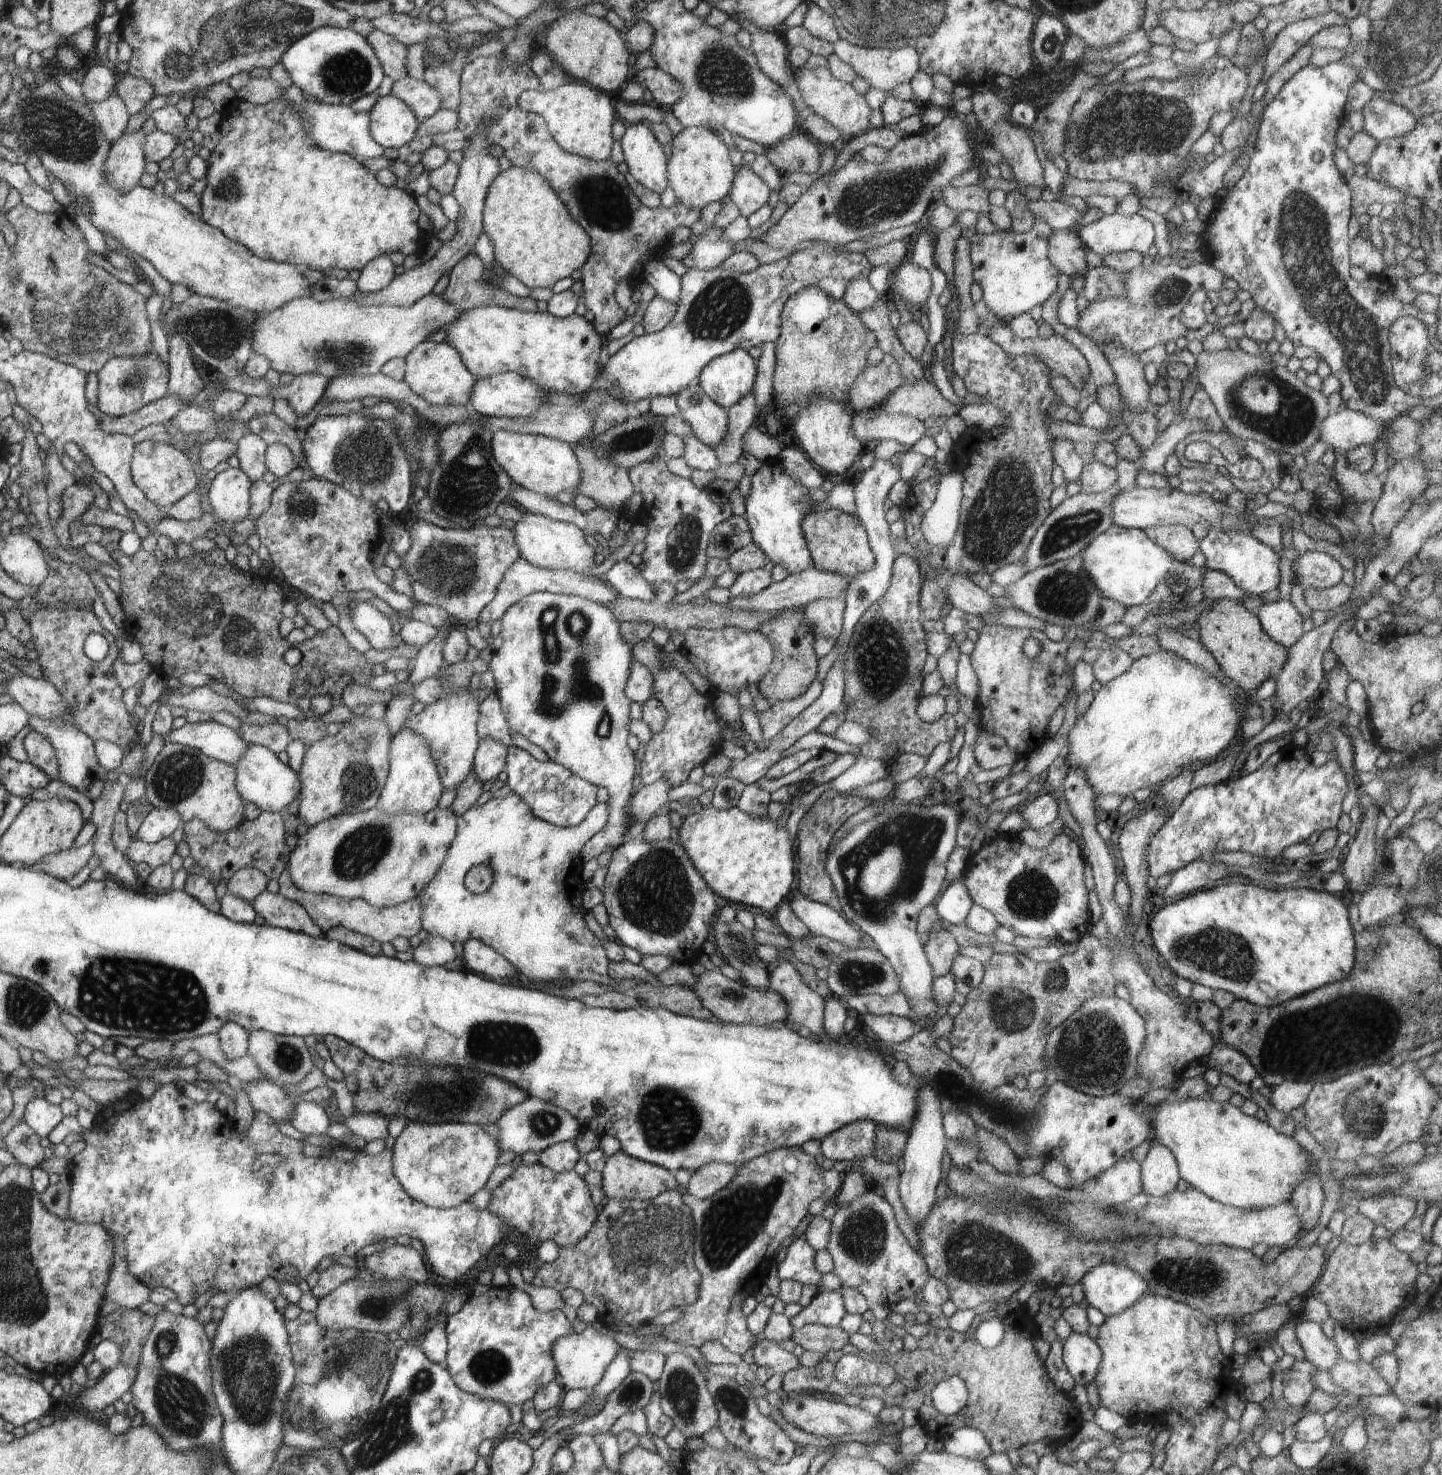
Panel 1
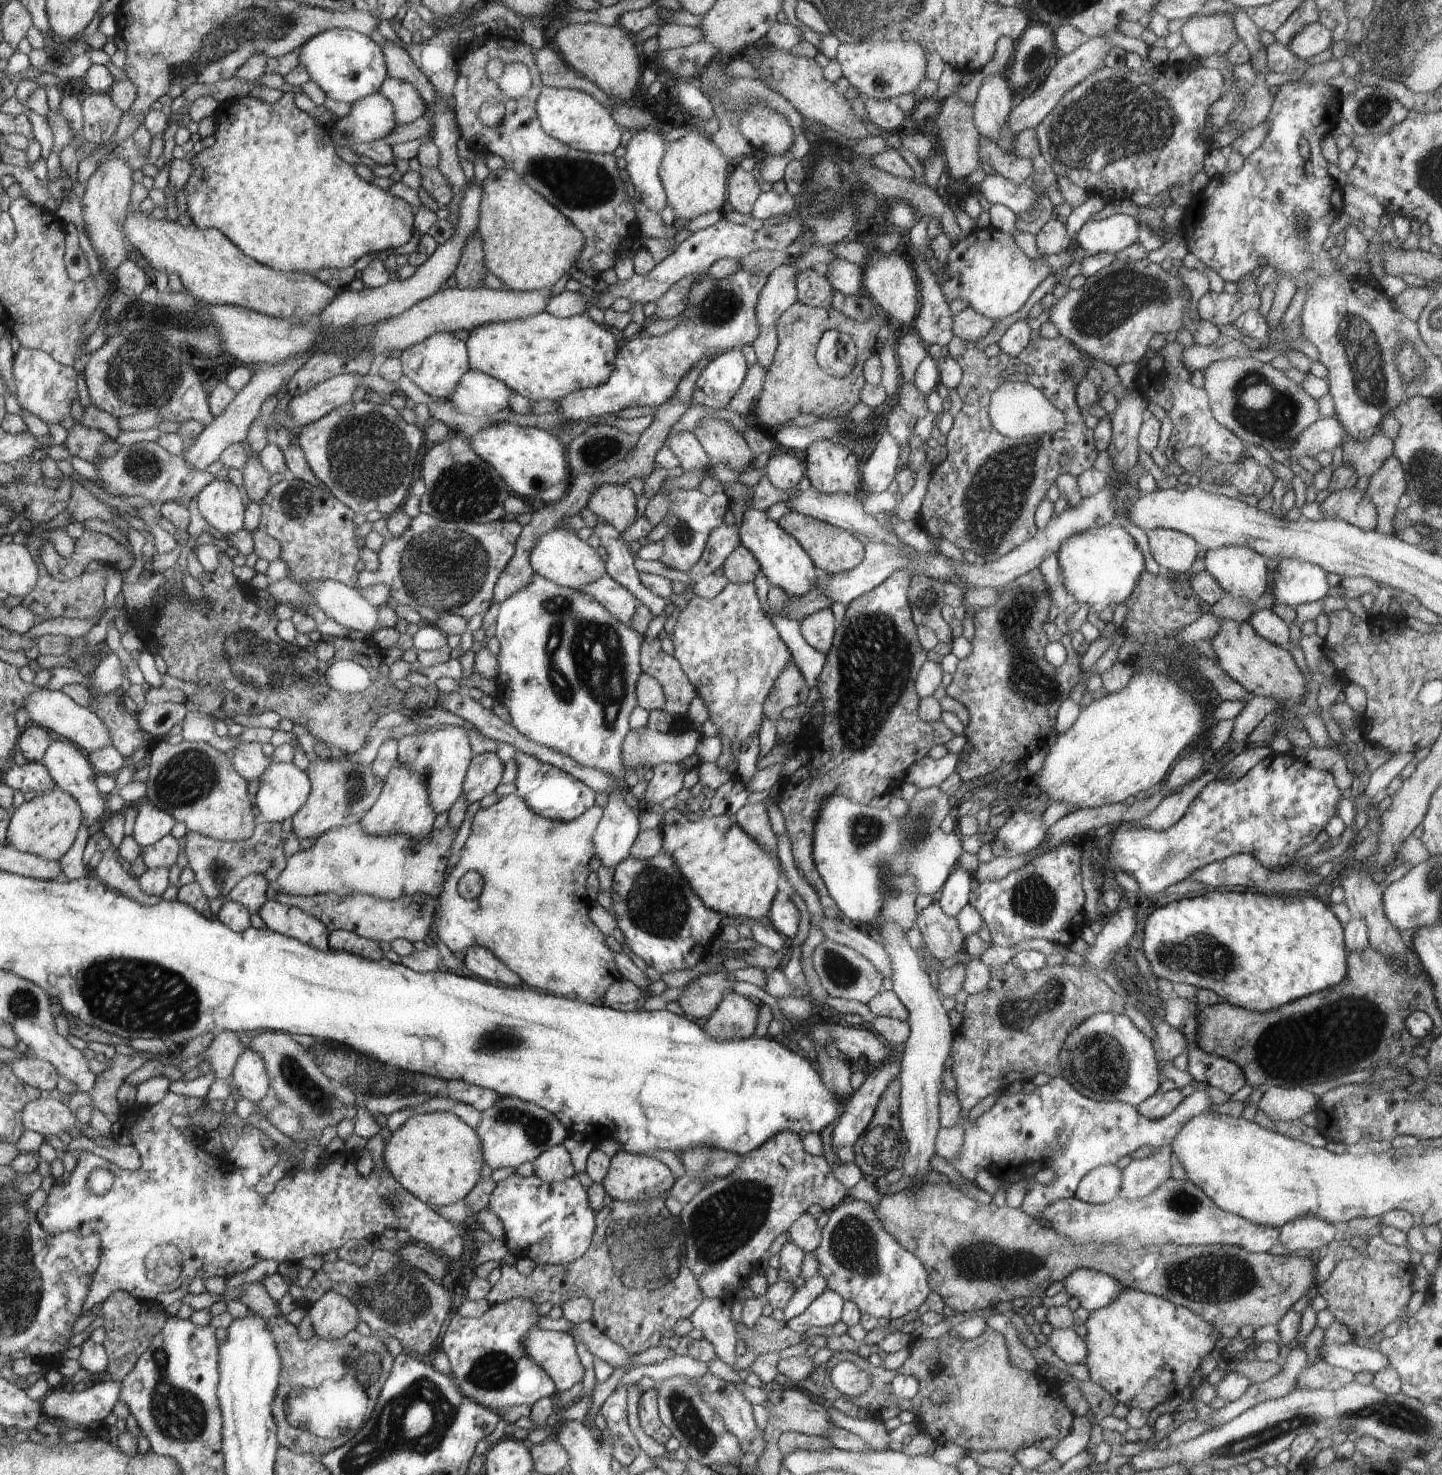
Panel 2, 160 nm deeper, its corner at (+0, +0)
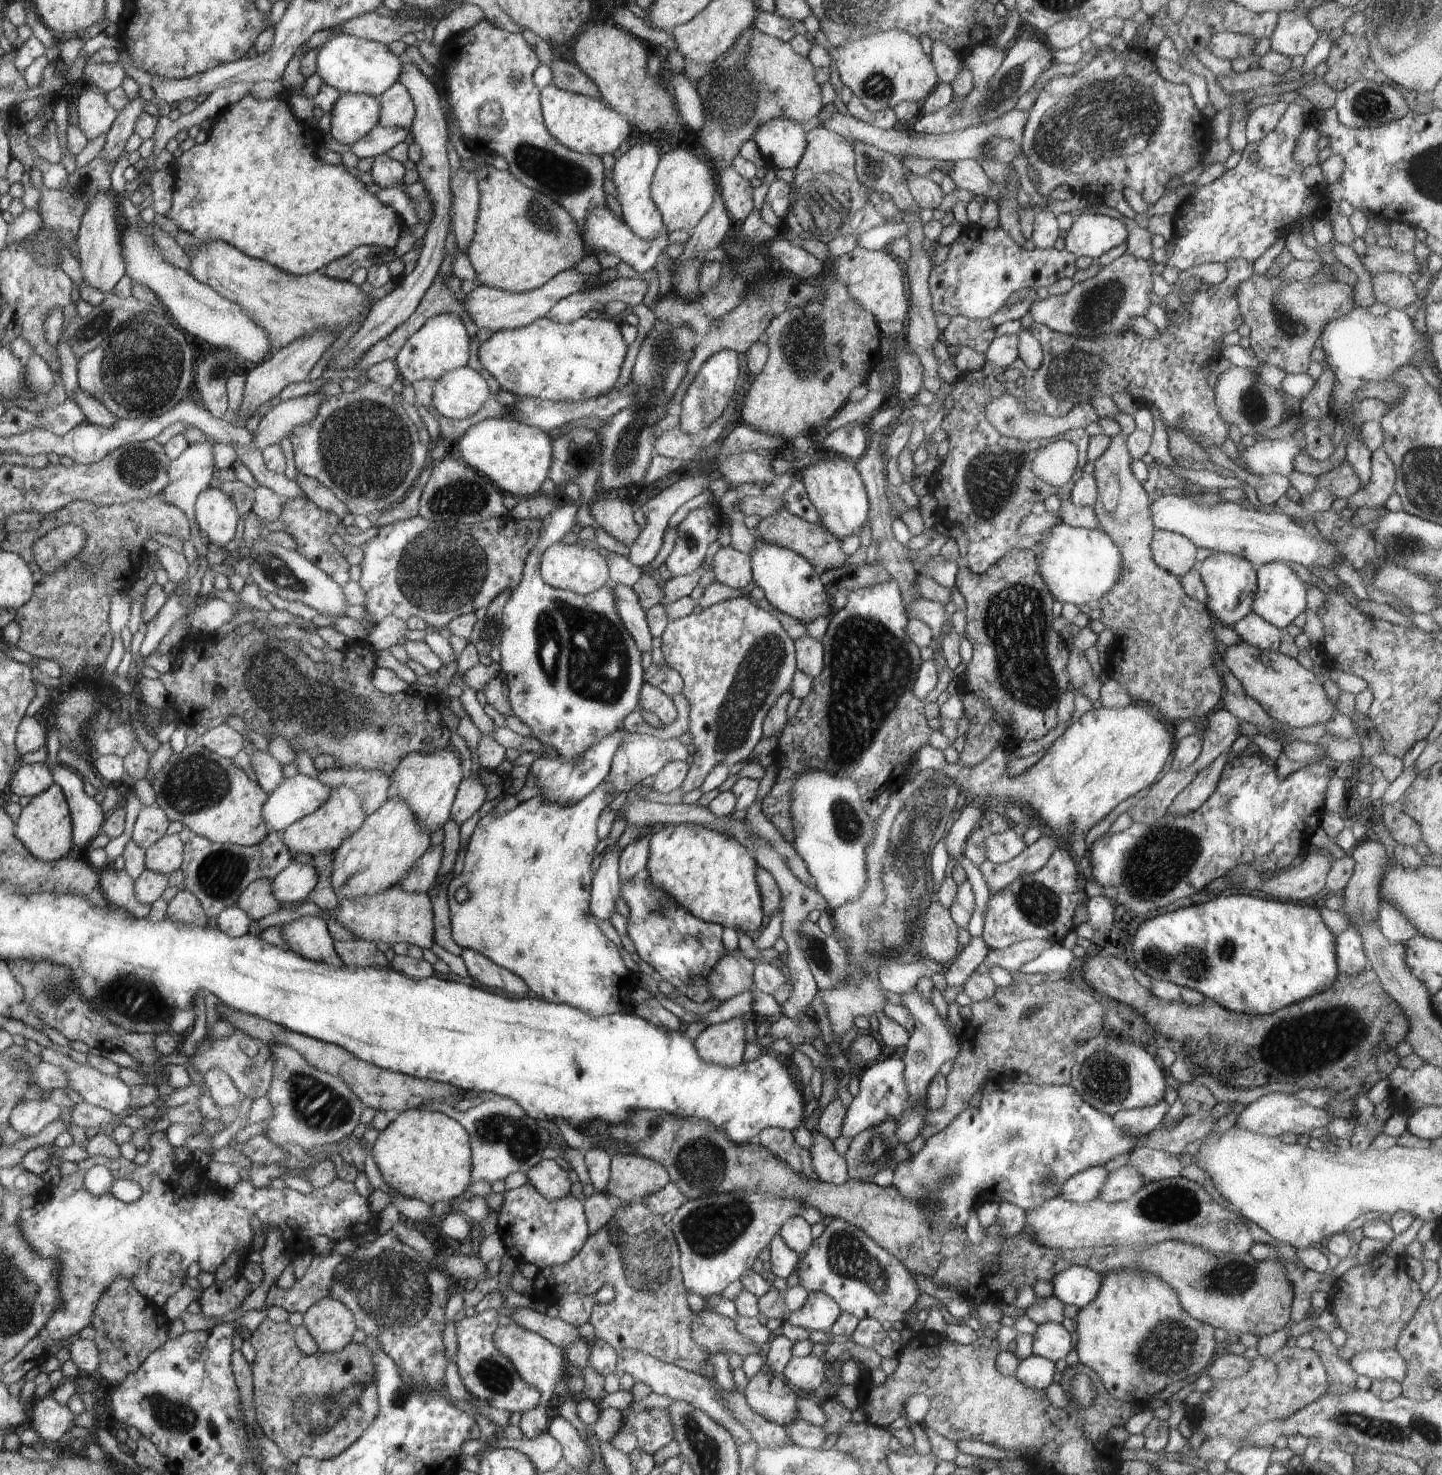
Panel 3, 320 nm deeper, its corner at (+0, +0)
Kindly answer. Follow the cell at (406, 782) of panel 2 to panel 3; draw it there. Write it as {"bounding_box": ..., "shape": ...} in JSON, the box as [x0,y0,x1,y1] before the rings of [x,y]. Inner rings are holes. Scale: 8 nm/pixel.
{"bounding_box":[330,798,431,898],"shape":[[[388,798],[374,814],[365,819],[361,829],[350,834],[335,851],[330,882],[338,898],[374,896],[401,884],[406,874],[417,866],[422,854],[429,851],[431,835],[416,812],[402,798]]]}

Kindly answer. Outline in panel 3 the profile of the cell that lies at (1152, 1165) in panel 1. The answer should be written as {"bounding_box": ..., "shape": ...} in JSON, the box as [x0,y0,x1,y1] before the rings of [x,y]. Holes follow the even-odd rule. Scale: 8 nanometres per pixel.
{"bounding_box":[1099,1166,1144,1202],"shape":[[[1120,1166],[1115,1172],[1108,1174],[1108,1180],[1104,1182],[1099,1198],[1104,1202],[1126,1201],[1140,1188],[1144,1188],[1143,1178],[1134,1166]]]}

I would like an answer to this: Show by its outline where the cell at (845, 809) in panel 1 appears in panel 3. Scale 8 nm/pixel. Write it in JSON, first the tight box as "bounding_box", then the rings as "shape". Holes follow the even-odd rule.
{"bounding_box":[759,578,932,844],"shape":[[[892,578],[875,586],[852,590],[848,594],[848,604],[829,617],[828,630],[820,638],[824,646],[823,670],[814,678],[812,692],[800,701],[798,712],[789,718],[779,739],[773,756],[778,776],[759,807],[786,842],[794,844],[793,792],[802,774],[822,770],[840,778],[852,778],[859,788],[861,800],[867,805],[883,792],[898,792],[908,780],[914,754],[929,745],[932,728],[928,727],[929,720],[925,716],[926,702],[913,694],[923,661],[920,648],[906,634],[908,622],[910,618],[898,582]]]}

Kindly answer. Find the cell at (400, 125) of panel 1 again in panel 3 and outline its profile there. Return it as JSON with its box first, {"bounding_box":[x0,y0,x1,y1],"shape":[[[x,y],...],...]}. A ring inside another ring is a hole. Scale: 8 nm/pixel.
{"bounding_box":[329,93,382,145],"shape":[[[358,93],[341,94],[329,112],[332,115],[330,136],[344,145],[356,144],[380,124],[382,109],[378,97]]]}

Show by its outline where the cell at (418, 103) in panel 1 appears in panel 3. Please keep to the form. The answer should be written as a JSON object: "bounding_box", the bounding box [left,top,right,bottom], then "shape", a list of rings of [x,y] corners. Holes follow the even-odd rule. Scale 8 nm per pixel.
{"bounding_box":[381,81,416,128],"shape":[[[400,81],[386,90],[381,100],[381,126],[389,128],[409,128],[416,120],[416,104],[408,88]]]}

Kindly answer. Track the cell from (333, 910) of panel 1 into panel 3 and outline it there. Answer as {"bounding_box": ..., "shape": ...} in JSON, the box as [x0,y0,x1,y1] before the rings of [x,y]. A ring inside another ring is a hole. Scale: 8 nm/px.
{"bounding_box":[324,885,436,949],"shape":[[[399,885],[382,890],[374,896],[338,898],[334,910],[324,910],[325,918],[336,920],[348,928],[356,938],[367,942],[385,942],[393,947],[397,943],[430,949],[436,943],[436,916],[433,898],[427,893],[406,891]]]}

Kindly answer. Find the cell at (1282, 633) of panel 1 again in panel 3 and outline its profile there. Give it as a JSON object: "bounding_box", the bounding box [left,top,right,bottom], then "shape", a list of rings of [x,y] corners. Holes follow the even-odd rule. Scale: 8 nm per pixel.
{"bounding_box":[1233,612,1282,651],"shape":[[[1254,612],[1244,616],[1233,625],[1233,630],[1244,642],[1251,642],[1262,650],[1278,651],[1282,642],[1280,628],[1266,622]]]}

